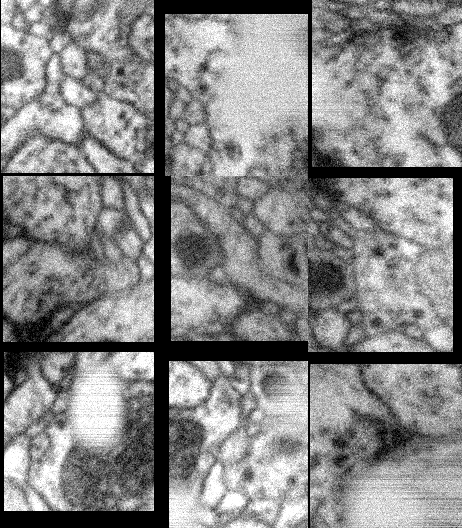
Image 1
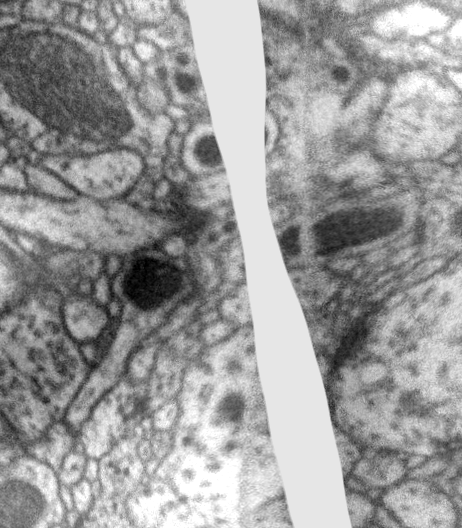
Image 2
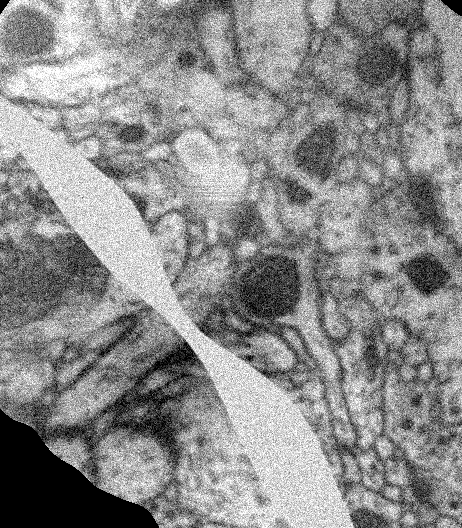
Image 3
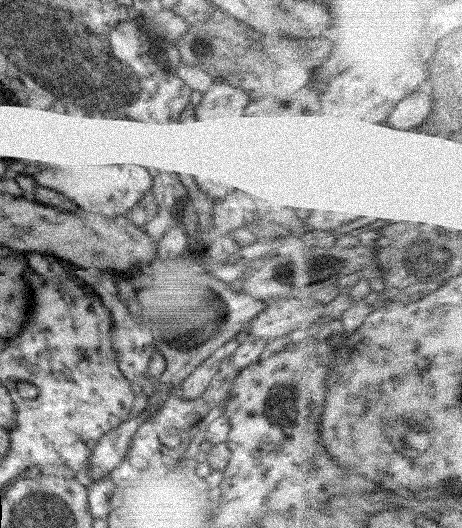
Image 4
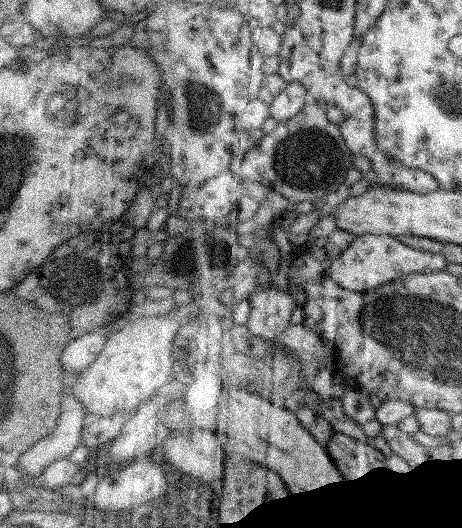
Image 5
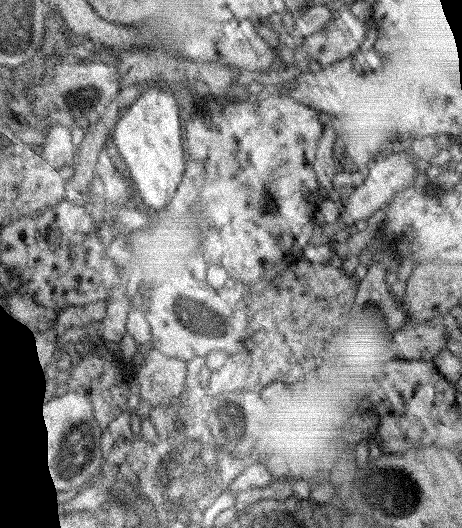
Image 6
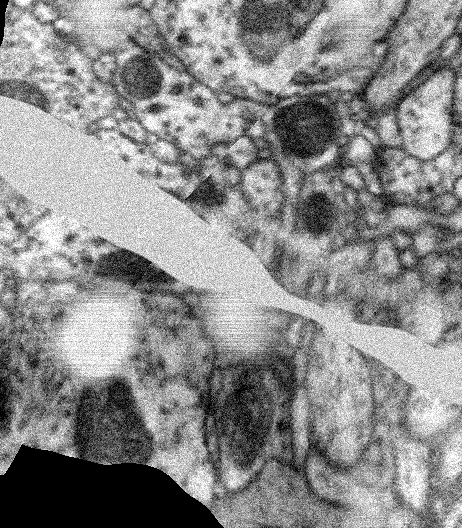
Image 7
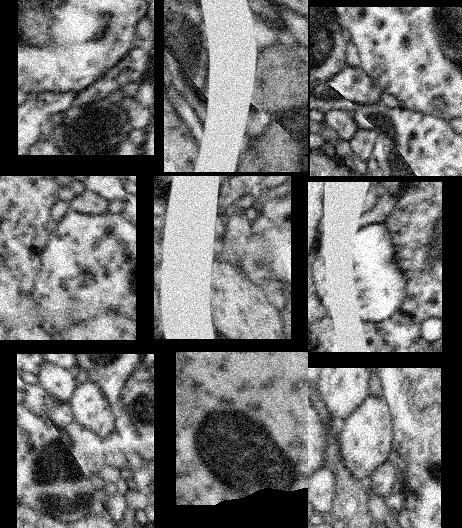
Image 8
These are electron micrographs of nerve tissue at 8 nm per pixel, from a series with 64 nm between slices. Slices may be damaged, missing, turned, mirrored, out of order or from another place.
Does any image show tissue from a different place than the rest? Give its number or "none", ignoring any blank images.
6

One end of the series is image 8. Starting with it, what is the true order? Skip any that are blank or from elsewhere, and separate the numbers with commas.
8, 7, 5, 4, 3, 2, 1

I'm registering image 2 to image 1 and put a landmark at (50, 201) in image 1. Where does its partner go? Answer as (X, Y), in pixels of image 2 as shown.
(28, 356)

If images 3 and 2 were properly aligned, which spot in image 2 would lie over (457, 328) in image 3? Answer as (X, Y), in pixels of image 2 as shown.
(193, 463)

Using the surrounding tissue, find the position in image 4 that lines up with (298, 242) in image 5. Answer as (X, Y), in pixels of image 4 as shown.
(179, 225)

